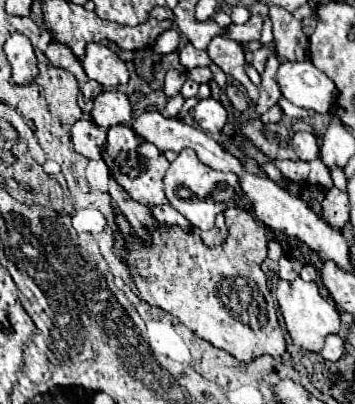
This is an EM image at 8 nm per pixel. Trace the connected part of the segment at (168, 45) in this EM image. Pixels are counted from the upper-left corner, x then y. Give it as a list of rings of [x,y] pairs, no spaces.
[[[170,28],[158,36],[158,40],[154,44],[154,52],[168,54],[168,52],[174,52],[178,46],[180,46],[180,34],[178,34],[178,30]]]

